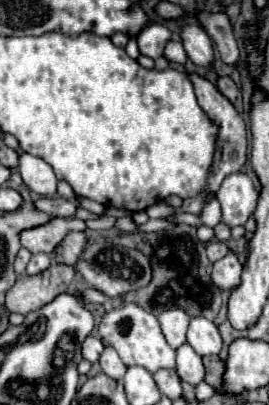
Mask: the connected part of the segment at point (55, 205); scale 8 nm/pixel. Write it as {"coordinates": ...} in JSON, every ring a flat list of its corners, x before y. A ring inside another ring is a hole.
{"coordinates":[[38,197,34,199,34,207,38,207,38,211,46,211,46,215,72,217,76,211,76,201,64,197]]}

